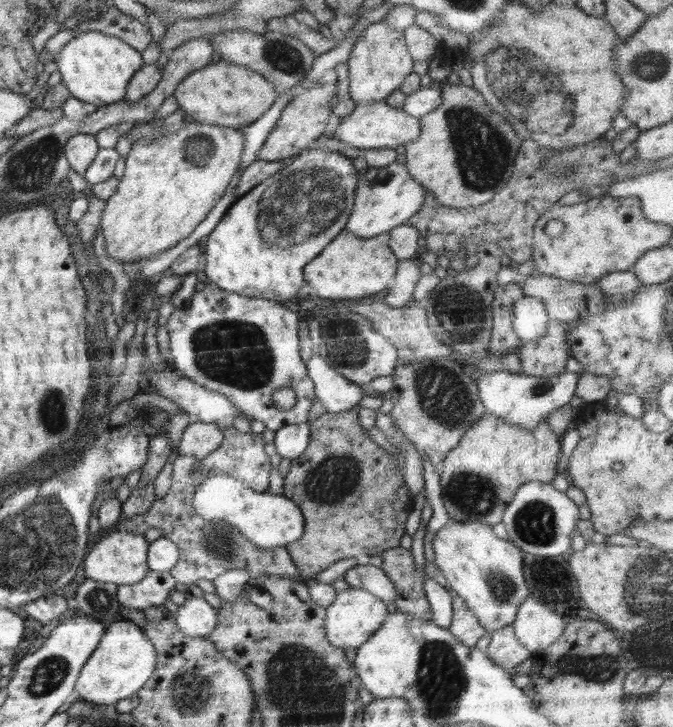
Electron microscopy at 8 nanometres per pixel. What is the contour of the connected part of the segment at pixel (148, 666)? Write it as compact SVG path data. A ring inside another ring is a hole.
M114 620L106 625L98 648L82 667L73 690L84 702L115 704L130 698L145 685L154 672L157 660L156 650L140 626L130 620Z

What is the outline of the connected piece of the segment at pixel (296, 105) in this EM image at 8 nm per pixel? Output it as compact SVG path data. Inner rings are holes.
M316 83L306 92L296 95L284 108L280 120L276 122L274 130L270 132L270 136L266 138L262 150L258 152L258 161L274 162L284 161L284 158L295 156L302 151L306 151L311 144L326 132L326 128L332 115L331 107L333 85L330 83Z

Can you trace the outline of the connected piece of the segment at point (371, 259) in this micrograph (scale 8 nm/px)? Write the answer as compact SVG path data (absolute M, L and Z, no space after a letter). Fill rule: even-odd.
M344 229L329 246L326 246L325 250L322 250L321 254L318 254L308 266L304 267L304 276L306 276L306 282L316 290L316 294L320 298L334 298L334 300L346 299L361 299L371 294L378 294L382 292L384 288L388 288L391 284L394 274L397 271L397 264L399 258L392 253L392 250L388 247L389 234L384 233L373 238L356 238L354 234L350 234L348 230Z

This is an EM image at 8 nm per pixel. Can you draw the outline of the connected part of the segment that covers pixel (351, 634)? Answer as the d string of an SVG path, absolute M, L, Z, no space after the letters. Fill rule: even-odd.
M351 587L338 592L334 602L326 608L325 636L332 646L339 649L358 649L386 622L388 616L387 603L366 590Z

